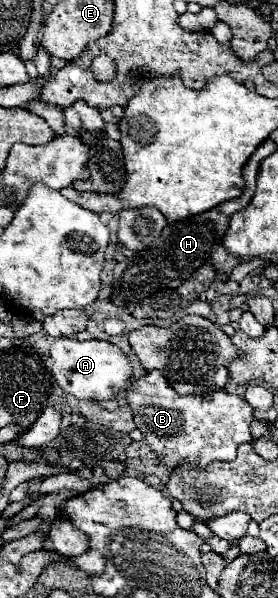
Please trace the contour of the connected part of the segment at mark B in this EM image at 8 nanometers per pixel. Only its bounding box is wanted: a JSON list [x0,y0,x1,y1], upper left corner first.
[128,370,252,472]

